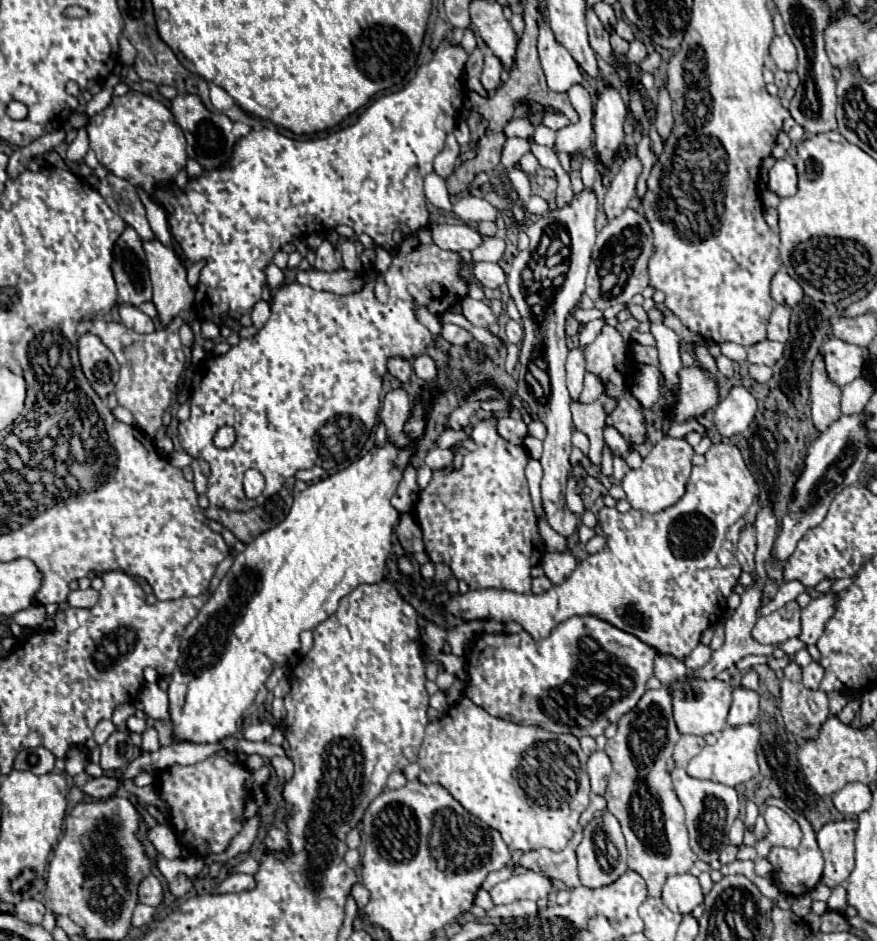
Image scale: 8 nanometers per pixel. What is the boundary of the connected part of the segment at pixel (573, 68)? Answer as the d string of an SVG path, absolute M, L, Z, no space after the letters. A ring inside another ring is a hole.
M541 14L537 18L539 24L539 58L543 72L547 76L547 84L555 92L567 92L573 84L584 79L579 70L579 64L573 60L573 56L567 52L567 48L555 40L545 16Z

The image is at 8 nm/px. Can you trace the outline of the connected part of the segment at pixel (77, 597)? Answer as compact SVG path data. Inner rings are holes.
M93 588L75 590L69 594L69 604L75 608L91 608L97 604L97 598L99 598L99 592Z

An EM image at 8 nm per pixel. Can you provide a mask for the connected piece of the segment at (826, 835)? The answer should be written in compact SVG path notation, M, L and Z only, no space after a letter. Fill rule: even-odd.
M841 820L841 822L829 822L817 832L817 842L825 858L821 884L835 888L849 878L855 866L853 860L855 830L857 830L855 820Z

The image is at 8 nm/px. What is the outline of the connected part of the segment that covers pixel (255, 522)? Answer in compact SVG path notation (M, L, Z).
M209 506L205 510L209 520L219 520L225 528L229 528L237 540L249 544L257 534L265 532L274 524L262 517L262 508L257 507L246 512L227 511L217 506Z

